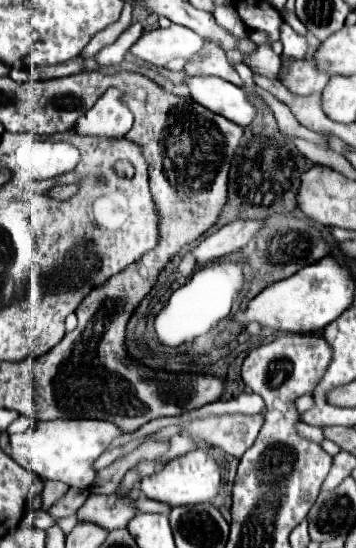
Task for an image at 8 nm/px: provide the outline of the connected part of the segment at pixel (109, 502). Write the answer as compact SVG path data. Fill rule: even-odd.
M90 494L84 506L78 510L80 522L92 522L108 532L114 528L126 528L130 518L136 514L136 506L130 498L120 498L116 494Z

